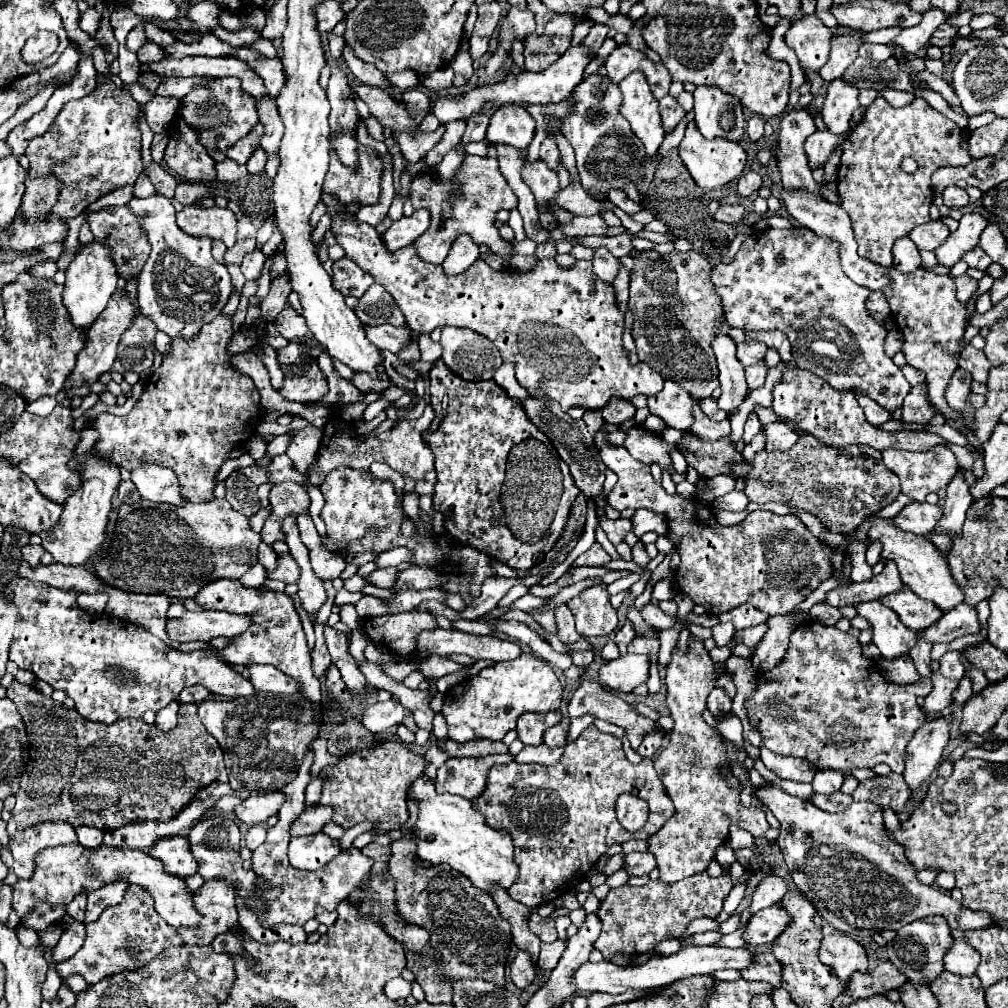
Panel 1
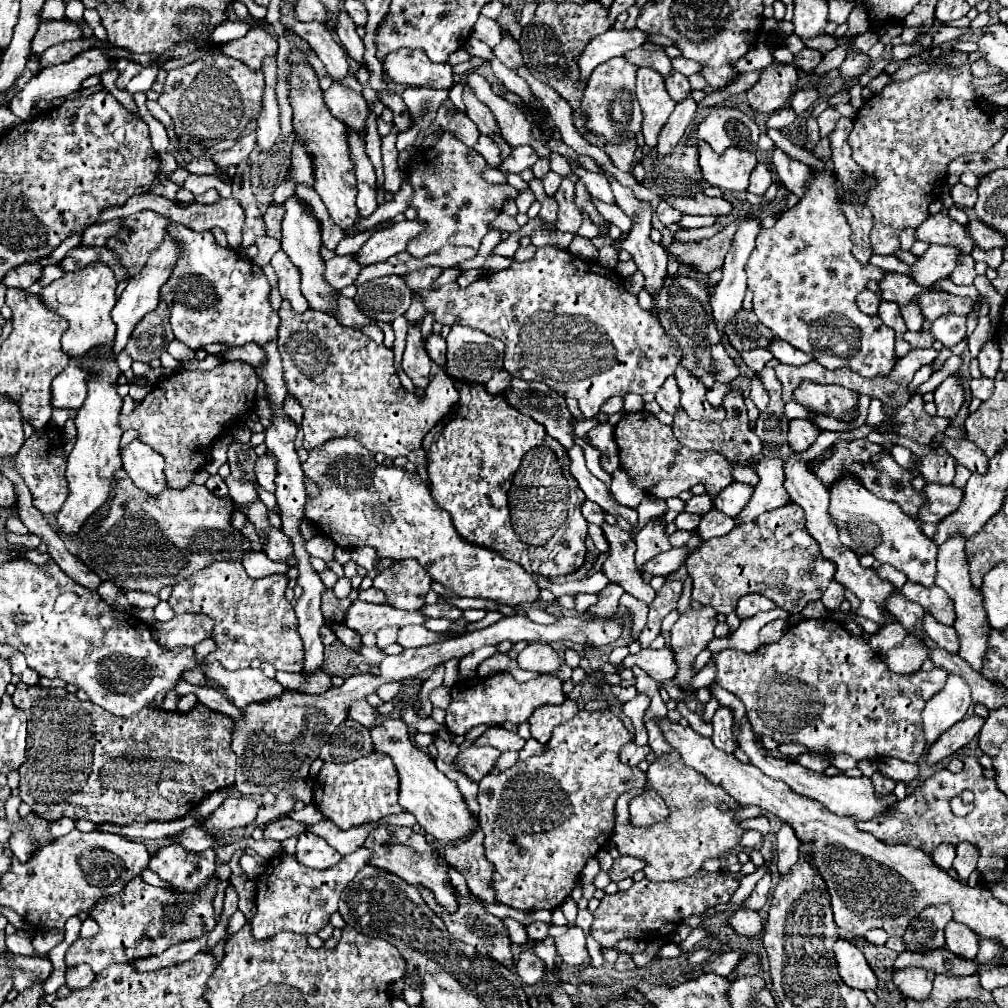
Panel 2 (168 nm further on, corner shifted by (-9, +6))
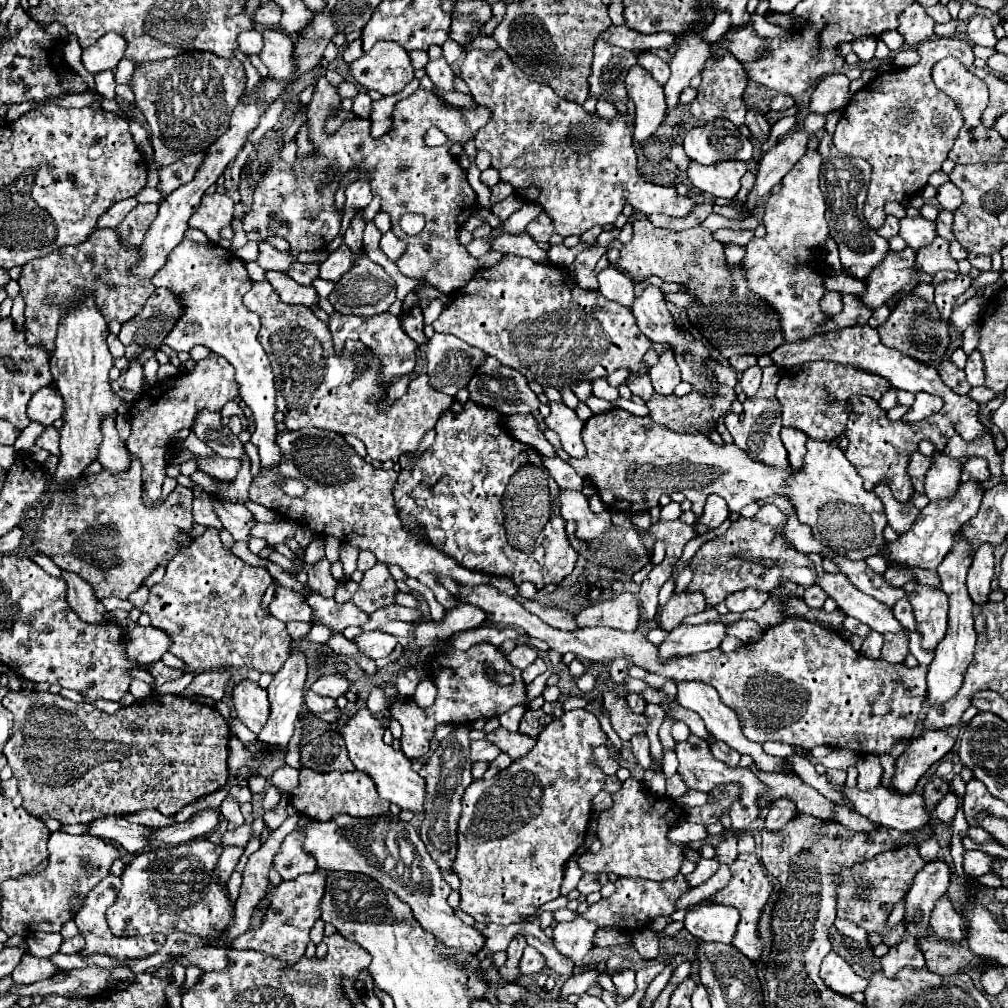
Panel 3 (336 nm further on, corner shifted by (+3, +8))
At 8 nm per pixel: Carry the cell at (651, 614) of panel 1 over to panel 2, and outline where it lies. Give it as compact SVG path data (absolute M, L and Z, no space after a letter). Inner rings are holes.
M603 523L601 529L609 543L607 561L603 563L605 577L611 583L619 583L627 593L635 595L637 599L641 599L649 605L655 599L655 591L649 583L643 581L641 573L635 569L635 561L633 561L635 541L633 541L631 533L623 531L617 525L609 525L609 523Z

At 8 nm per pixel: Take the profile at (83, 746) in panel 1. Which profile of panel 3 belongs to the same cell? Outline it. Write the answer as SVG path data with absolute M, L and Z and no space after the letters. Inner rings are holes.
M21 689L21 691L9 691L3 701L1 701L15 717L15 725L13 725L13 735L5 745L5 757L9 761L9 767L13 769L13 777L19 783L19 793L23 797L23 807L35 815L49 815L53 819L57 819L59 823L91 823L91 819L103 819L109 815L129 815L141 809L157 809L163 815L171 817L175 815L181 807L193 803L195 799L209 795L213 791L219 791L225 781L227 781L227 745L229 745L229 725L227 721L221 717L221 713L211 707L211 705L203 705L199 701L189 701L183 699L179 695L157 695L151 693L147 699L135 701L135 705L129 705L113 715L99 711L95 705L91 703L73 703L69 699L65 699L63 695L53 695L49 691L35 691L35 689Z

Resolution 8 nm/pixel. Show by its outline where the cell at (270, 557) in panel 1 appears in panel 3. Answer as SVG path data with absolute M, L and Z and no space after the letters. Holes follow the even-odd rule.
M247 457L241 459L243 461L243 467L239 471L239 475L235 477L235 481L231 483L225 483L225 481L219 481L203 471L195 471L190 478L203 487L203 491L215 495L219 501L231 501L231 503L241 503L245 505L249 501L249 487L251 487L251 473L249 473L249 467L247 467Z

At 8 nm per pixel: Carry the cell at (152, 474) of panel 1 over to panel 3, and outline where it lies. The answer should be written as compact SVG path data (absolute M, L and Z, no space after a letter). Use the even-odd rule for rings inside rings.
M115 419L103 421L103 443L99 447L97 461L103 465L103 469L111 471L113 475L127 473L131 467L131 457L129 457L129 451L125 447L125 441L121 441L117 435Z

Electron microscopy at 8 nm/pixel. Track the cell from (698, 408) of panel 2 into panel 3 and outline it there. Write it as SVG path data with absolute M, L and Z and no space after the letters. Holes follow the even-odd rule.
M667 351L659 357L659 363L655 367L651 367L649 377L651 377L651 383L653 383L657 393L673 395L675 385L681 383L681 373L679 373L679 367L675 363L673 351Z

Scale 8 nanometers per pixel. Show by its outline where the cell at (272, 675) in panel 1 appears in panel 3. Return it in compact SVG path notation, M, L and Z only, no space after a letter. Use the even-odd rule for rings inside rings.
M321 675L315 683L311 683L311 691L321 697L341 697L347 693L349 679L343 675Z

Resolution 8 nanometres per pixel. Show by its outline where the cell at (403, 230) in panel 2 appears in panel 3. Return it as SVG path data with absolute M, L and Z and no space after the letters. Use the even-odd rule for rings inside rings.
M341 245L337 251L333 251L327 261L321 263L321 279L327 281L339 281L343 273L347 273L355 261L359 259L359 255L353 255L351 249L347 245ZM355 257L355 259L353 259Z

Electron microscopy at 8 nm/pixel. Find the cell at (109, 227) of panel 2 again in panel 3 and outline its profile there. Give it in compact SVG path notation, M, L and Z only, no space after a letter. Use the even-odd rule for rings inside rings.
M133 197L115 203L111 209L107 209L107 213L99 217L97 229L115 229L123 221L123 215L127 215L127 211L131 211L135 205L137 205L137 199Z

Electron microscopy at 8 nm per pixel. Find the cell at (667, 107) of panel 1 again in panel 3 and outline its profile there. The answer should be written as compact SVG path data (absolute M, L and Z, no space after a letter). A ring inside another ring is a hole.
M641 53L641 55L639 55L639 65L641 65L643 69L647 69L647 71L653 75L653 79L655 79L657 83L661 83L661 85L665 85L667 79L669 79L669 75L671 75L669 63L665 63L663 59L659 59L659 57L653 55L653 53Z

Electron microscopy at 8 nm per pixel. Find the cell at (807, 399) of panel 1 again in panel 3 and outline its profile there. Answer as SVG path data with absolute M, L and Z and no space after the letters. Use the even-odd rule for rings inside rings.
M967 457L965 465L961 467L961 481L969 481L969 479L975 479L975 481L987 481L991 475L989 475L989 469L987 469L987 461L985 459L979 459L979 457Z

